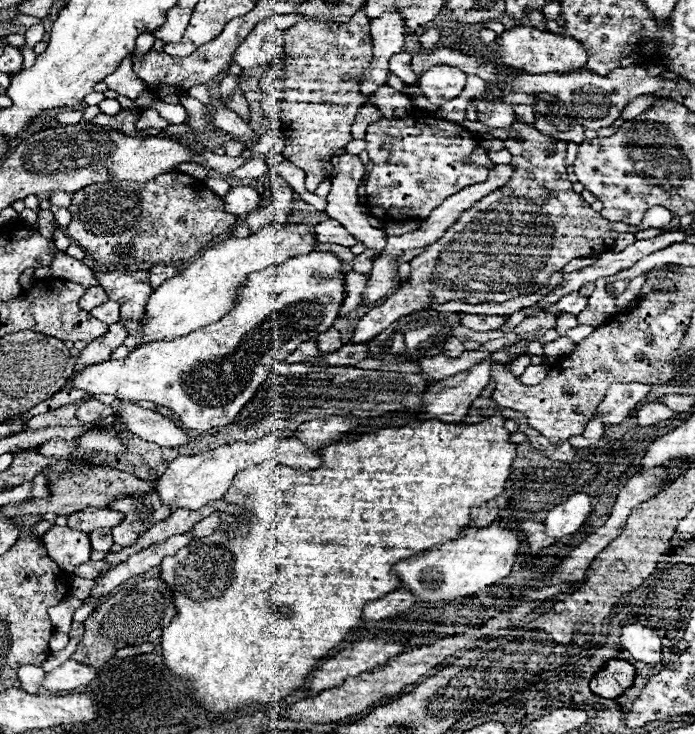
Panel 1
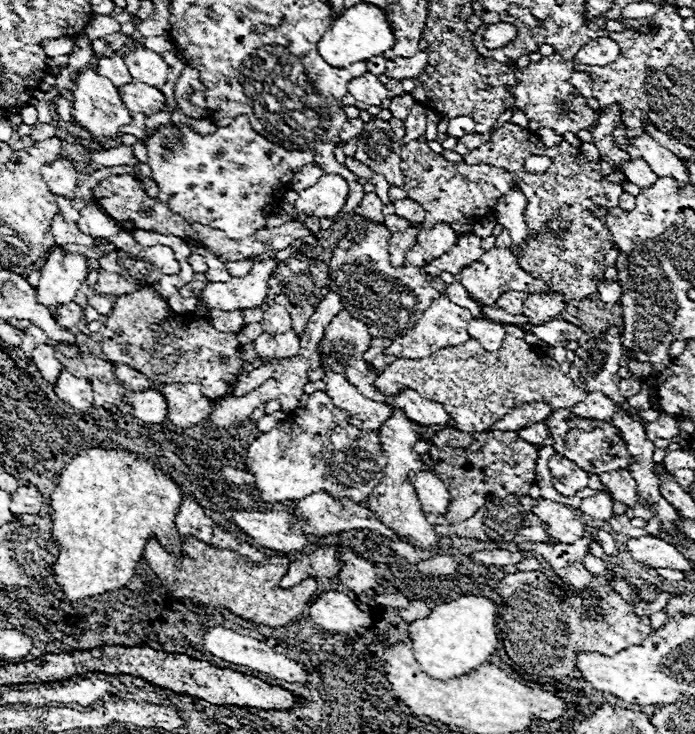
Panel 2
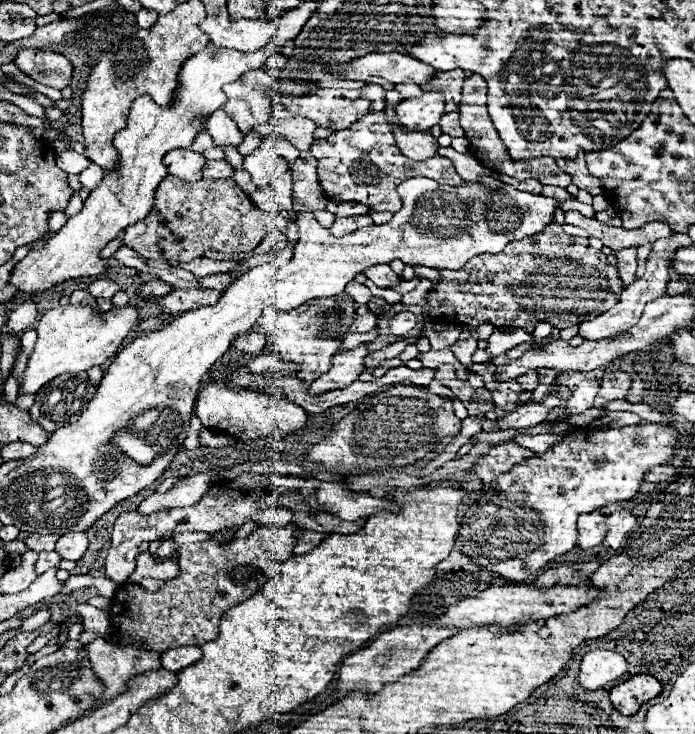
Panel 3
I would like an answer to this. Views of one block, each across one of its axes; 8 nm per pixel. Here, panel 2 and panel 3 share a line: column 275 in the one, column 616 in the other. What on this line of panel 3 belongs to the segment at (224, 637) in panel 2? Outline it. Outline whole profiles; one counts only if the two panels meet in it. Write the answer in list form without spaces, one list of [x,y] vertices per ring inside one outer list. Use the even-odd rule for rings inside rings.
[[[592,650],[584,654],[580,664],[580,686],[586,690],[598,690],[604,684],[622,676],[628,668],[628,662],[622,654],[614,650]]]

